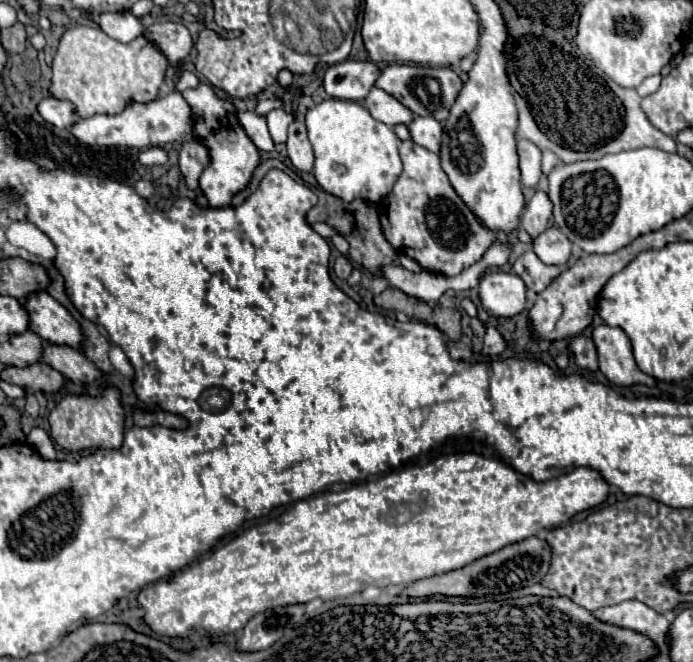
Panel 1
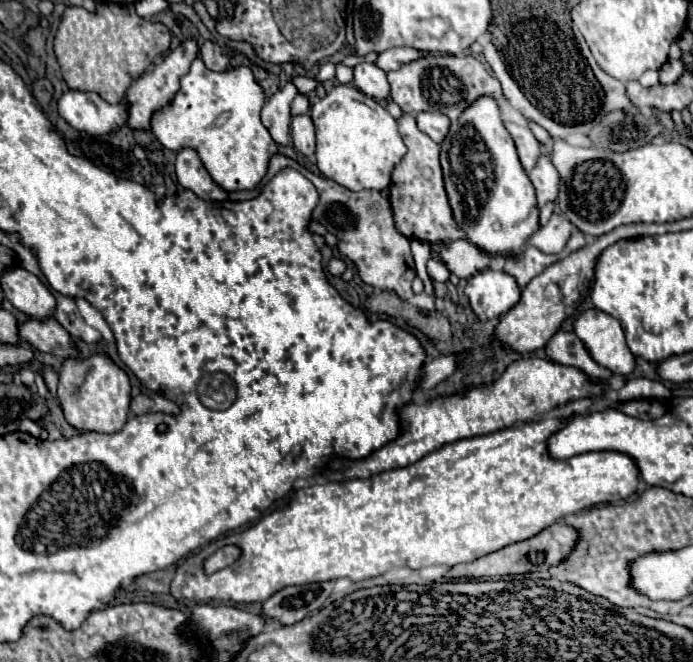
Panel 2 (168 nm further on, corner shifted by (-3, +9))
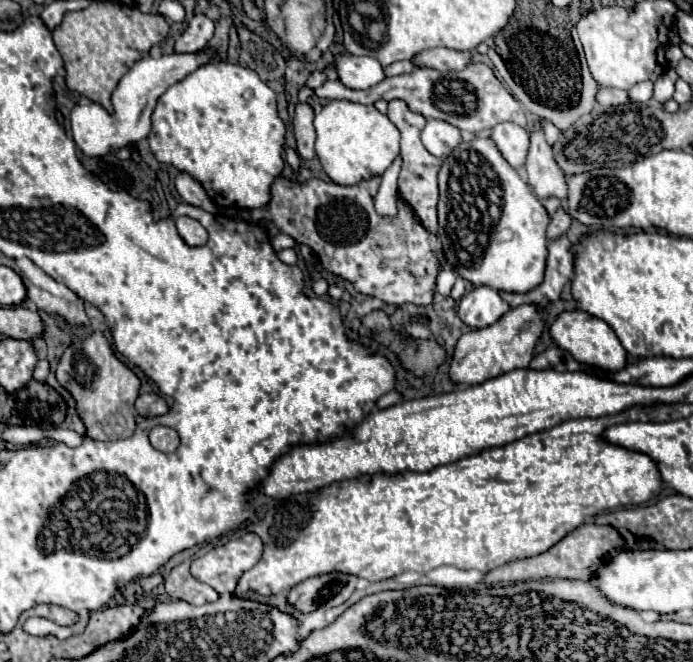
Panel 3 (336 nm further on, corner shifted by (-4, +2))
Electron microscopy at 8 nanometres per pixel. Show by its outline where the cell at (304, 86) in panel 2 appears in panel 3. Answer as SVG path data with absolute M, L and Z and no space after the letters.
M470 63L462 71L436 71L436 69L416 69L412 73L404 73L398 77L386 77L378 85L366 91L348 89L342 83L328 81L314 91L318 97L324 99L348 99L356 103L374 103L378 99L394 101L402 99L408 109L414 113L424 115L426 119L442 119L450 125L458 127L466 133L482 133L490 131L498 123L516 123L530 133L530 125L526 125L526 113L522 105L502 87L502 83L494 77L492 69L484 63Z

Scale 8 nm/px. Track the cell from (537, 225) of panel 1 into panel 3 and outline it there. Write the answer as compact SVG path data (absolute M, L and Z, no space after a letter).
M534 129L530 133L530 151L526 159L526 171L528 171L530 187L542 201L552 197L556 199L566 197L568 187L566 187L564 175L558 173L552 147L546 143L544 133L540 129Z

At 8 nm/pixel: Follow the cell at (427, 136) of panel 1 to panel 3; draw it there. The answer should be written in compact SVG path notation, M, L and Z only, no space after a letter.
M428 119L426 127L422 129L422 143L436 157L446 157L460 141L460 129L446 121Z

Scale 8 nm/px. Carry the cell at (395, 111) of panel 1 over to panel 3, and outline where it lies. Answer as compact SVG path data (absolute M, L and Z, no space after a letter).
M338 55L336 63L340 81L350 89L366 91L384 79L384 69L374 57Z

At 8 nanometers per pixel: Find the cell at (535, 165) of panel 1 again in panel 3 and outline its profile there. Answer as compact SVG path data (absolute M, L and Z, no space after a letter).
M500 123L490 131L490 137L496 141L500 153L514 169L524 167L526 153L530 149L530 135L522 127L514 123Z

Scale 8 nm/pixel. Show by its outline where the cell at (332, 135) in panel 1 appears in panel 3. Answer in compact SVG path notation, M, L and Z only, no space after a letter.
M330 101L316 115L314 127L318 133L316 155L326 175L336 185L356 185L358 181L366 179L366 173L368 177L384 175L384 171L400 155L398 129L374 105L362 105L352 101Z

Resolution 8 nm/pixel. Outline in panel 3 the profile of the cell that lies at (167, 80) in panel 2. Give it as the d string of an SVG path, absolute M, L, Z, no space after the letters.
M194 15L188 29L182 33L182 37L174 45L174 53L198 53L198 49L204 49L206 43L214 35L214 23L212 19L204 15Z

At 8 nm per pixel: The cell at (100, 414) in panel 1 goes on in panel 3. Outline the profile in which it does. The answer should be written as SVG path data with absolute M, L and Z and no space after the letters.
M92 333L82 343L70 345L56 367L56 379L74 397L76 413L90 439L112 441L132 437L136 427L134 401L138 397L140 379L114 355L102 333Z

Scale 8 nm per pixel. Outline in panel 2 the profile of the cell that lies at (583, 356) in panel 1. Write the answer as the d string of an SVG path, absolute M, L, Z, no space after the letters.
M555 332L545 346L545 352L549 360L565 366L575 366L589 374L591 378L607 380L613 376L611 370L597 366L597 362L589 358L589 352L585 350L585 346L581 346L581 340L573 332Z

